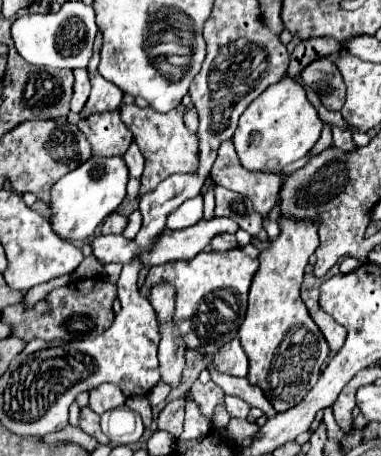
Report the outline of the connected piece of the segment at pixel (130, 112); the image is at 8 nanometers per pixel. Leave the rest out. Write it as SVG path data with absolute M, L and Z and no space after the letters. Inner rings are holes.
M121 105L119 113L121 113L121 121L131 129L133 139L145 157L145 169L141 175L143 193L153 191L165 177L173 173L195 173L197 171L199 145L197 145L197 137L189 133L183 125L183 113L185 113L183 105L175 107L169 113L157 113L151 107L141 109L137 105Z

